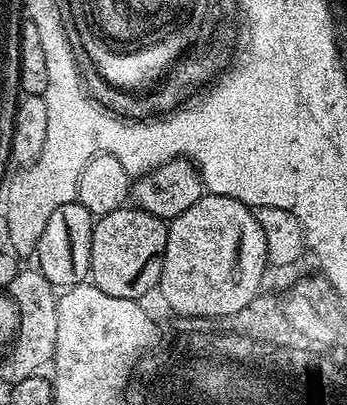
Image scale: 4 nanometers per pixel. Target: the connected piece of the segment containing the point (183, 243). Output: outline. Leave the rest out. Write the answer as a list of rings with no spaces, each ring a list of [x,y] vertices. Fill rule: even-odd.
[[[204,194],[189,210],[168,223],[163,262],[185,262],[185,266],[191,266],[191,278],[195,274],[197,280],[207,280],[207,288],[217,286],[227,290],[223,310],[234,318],[239,304],[244,304],[246,309],[254,305],[263,275],[269,269],[265,230],[242,199]]]

